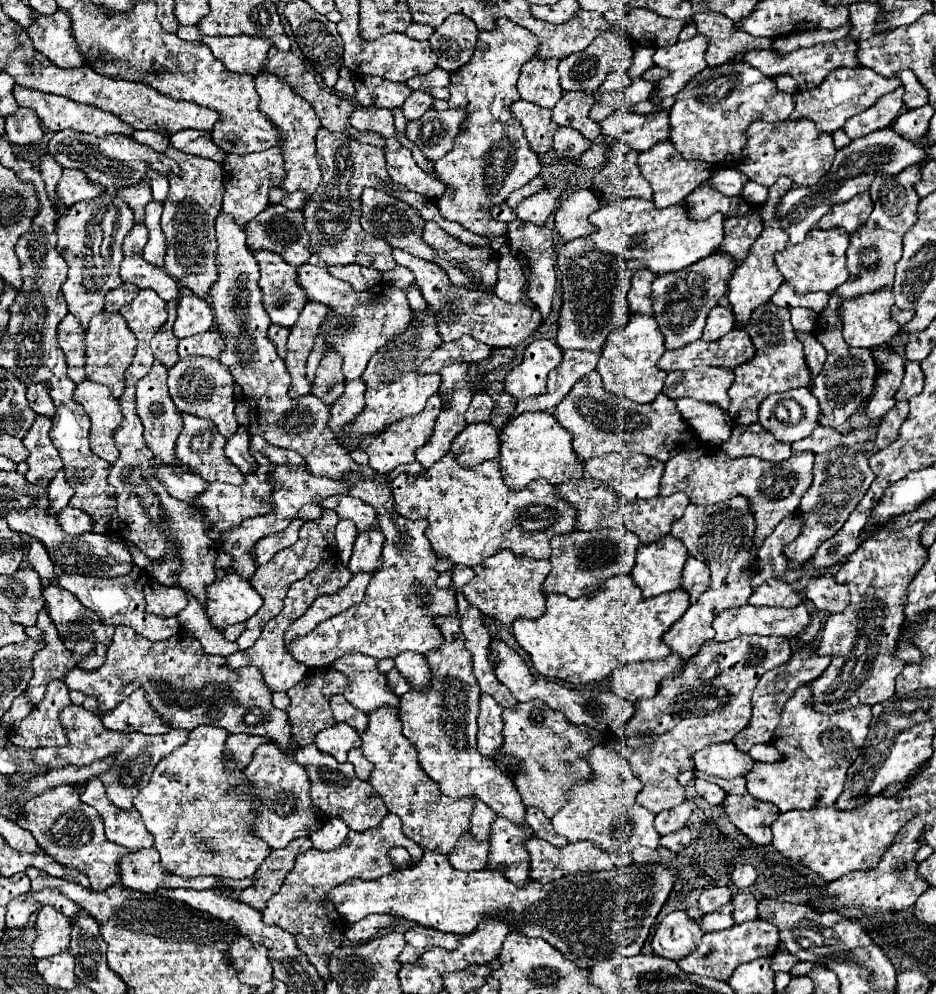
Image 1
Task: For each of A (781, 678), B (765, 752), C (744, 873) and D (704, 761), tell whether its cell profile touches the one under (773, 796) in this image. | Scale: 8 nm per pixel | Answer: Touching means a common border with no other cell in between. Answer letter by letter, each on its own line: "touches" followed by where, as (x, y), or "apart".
A: touches (782, 708)
B: touches (773, 761)
C: apart
D: touches (750, 768)

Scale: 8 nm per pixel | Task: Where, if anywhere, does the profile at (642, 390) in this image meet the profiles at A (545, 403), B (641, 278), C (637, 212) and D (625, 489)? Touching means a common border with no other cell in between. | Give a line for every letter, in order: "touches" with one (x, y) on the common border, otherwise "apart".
A: touches (598, 360)
B: touches (641, 313)
C: touches (615, 329)
D: apart

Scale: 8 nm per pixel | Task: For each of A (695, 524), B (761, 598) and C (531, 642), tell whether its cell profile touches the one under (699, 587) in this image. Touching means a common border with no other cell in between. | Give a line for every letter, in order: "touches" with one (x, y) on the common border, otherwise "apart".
A: touches (709, 574)
B: apart
C: touches (687, 593)

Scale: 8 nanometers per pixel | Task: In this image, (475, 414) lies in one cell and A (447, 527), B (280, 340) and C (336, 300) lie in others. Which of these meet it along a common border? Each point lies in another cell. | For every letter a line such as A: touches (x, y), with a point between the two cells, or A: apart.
A: apart
B: apart
C: apart

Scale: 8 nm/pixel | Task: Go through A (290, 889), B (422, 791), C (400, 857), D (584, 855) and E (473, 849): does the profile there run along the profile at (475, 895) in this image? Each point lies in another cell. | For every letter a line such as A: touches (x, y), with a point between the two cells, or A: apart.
A: touches (344, 882)
B: touches (437, 850)
C: touches (404, 868)
D: touches (579, 871)
E: touches (461, 869)

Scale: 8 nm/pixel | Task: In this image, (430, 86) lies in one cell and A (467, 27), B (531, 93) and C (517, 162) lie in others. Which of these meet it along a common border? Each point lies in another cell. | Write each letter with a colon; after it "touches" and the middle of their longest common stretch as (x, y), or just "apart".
A: touches (443, 69)
B: apart
C: touches (448, 87)

